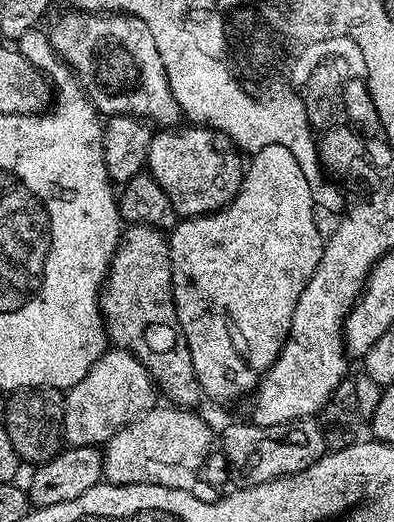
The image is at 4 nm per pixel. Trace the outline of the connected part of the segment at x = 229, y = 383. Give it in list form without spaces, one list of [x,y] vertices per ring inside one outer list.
[[[274,144],[265,146],[250,157],[241,186],[226,206],[204,216],[188,216],[180,219],[175,227],[170,229],[167,245],[171,259],[171,285],[175,287],[173,290],[175,309],[181,322],[181,330],[185,334],[185,342],[189,346],[189,354],[193,358],[193,370],[197,374],[197,382],[203,387],[203,395],[208,401],[211,399],[219,404],[227,404],[230,400],[241,399],[246,392],[254,393],[260,380],[266,376],[279,356],[279,351],[283,349],[293,322],[293,310],[297,310],[297,298],[301,298],[301,290],[305,290],[309,278],[313,278],[313,270],[317,270],[317,262],[321,262],[325,236],[324,233],[319,233],[315,212],[317,213],[317,205],[311,196],[305,173],[302,172],[301,166],[297,166],[297,158],[293,158],[293,154],[285,150],[285,146]]]

